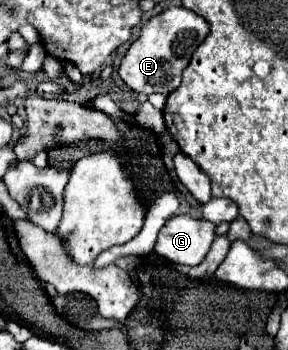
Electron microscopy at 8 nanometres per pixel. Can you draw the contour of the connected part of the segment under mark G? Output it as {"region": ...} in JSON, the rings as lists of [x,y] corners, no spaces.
{"region":[[[176,216],[164,224],[158,234],[154,252],[170,262],[196,266],[202,262],[214,240],[214,224],[208,220],[194,220],[190,216]]]}

